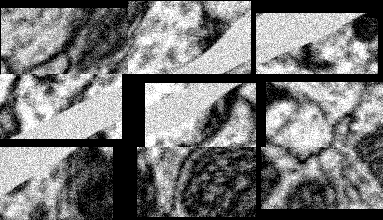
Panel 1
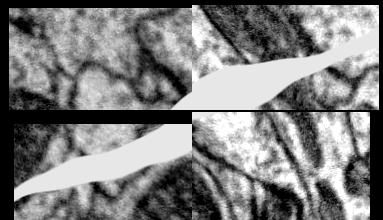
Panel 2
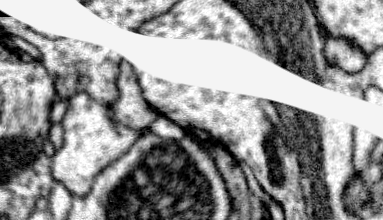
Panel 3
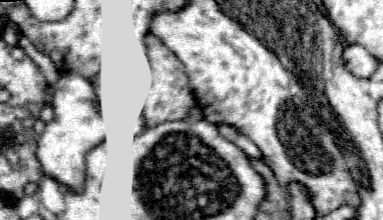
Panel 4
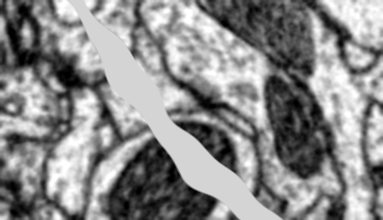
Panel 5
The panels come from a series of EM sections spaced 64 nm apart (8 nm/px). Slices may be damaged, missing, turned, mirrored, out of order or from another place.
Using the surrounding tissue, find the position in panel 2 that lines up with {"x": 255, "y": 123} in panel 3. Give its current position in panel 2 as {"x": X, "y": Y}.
{"x": 260, "y": 141}

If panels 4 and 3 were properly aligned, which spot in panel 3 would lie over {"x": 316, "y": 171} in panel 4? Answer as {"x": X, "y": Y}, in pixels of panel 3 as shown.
{"x": 281, "y": 193}

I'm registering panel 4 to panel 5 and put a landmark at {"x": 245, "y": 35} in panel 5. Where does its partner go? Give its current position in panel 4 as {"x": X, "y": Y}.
{"x": 265, "y": 42}

